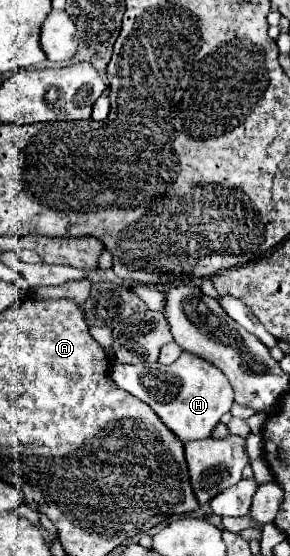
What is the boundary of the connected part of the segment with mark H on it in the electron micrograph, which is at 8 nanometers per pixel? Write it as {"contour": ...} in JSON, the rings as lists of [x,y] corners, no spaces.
{"contour":[[[182,352],[182,356],[170,366],[162,364],[128,366],[114,362],[108,372],[118,388],[146,402],[182,442],[208,438],[214,426],[220,422],[220,418],[226,412],[230,412],[234,404],[232,386],[228,384],[228,378],[222,374],[222,370],[190,352]]]}

